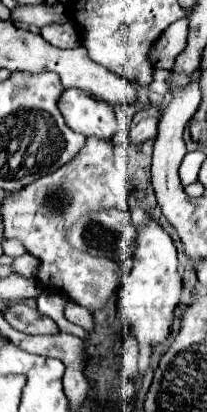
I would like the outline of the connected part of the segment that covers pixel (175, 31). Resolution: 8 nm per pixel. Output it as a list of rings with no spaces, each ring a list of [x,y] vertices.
[[[187,17],[169,25],[169,29],[153,43],[153,65],[161,69],[171,69],[171,65],[175,65],[175,57],[183,51],[183,45],[187,45]]]

